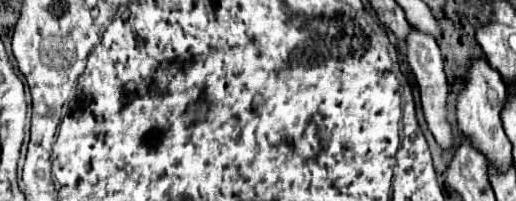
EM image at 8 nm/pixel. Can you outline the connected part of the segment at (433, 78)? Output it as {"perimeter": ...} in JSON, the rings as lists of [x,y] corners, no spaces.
{"perimeter":[[[410,26],[408,38],[406,38],[406,48],[408,48],[408,64],[418,80],[418,86],[420,86],[422,108],[424,108],[428,128],[442,148],[450,148],[454,144],[454,138],[452,138],[452,130],[446,120],[446,108],[444,108],[446,96],[448,96],[448,82],[446,82],[446,74],[444,74],[440,48],[432,36],[426,36],[426,32],[418,32],[418,28],[414,28],[414,26]]]}

